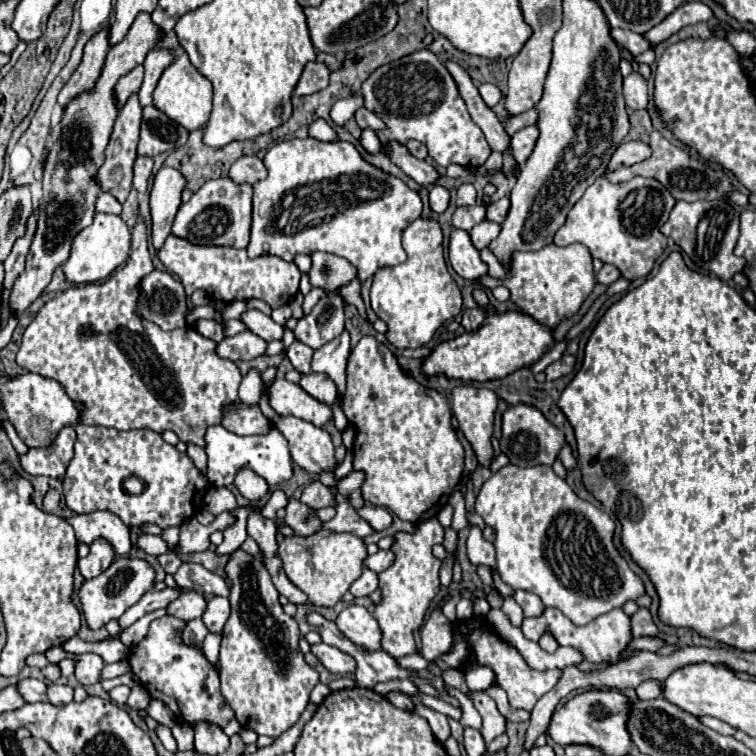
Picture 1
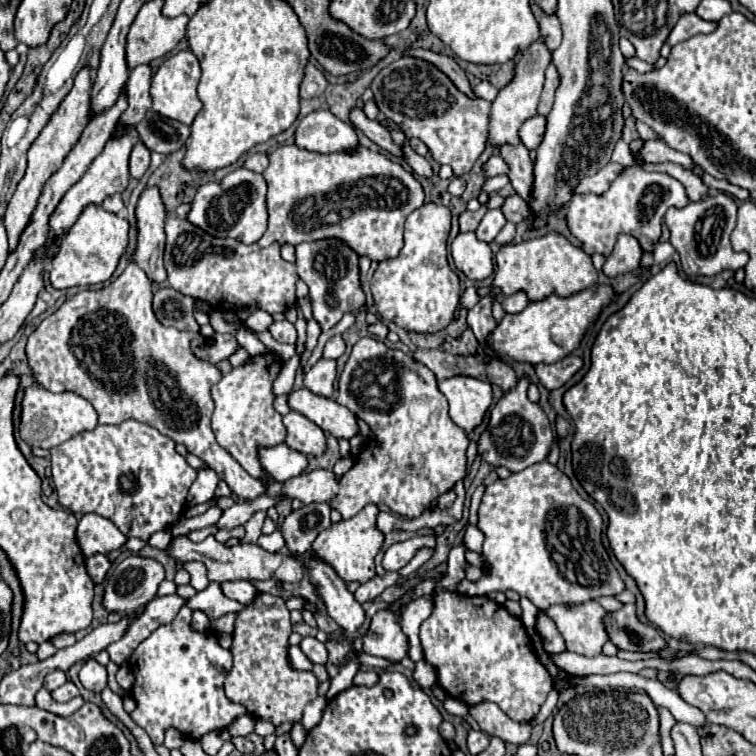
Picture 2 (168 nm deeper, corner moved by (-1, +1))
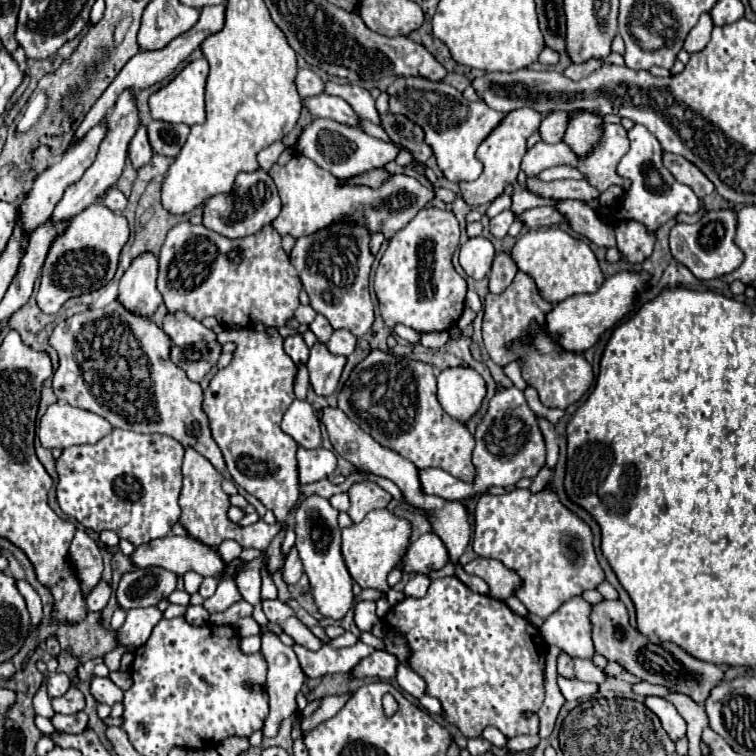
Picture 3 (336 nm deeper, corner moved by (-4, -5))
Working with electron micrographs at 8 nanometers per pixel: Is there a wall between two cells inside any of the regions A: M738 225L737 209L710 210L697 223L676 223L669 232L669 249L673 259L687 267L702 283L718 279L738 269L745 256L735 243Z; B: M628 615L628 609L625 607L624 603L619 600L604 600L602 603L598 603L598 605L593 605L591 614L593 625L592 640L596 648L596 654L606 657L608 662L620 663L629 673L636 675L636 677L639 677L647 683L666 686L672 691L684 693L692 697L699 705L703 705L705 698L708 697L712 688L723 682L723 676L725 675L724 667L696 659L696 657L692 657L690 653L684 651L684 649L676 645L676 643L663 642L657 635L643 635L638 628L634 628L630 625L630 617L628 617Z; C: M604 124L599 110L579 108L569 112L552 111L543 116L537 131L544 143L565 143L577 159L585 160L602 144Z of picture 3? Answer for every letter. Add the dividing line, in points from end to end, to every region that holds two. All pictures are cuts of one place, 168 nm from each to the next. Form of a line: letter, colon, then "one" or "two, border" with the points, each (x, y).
A: one
B: one
C: two, border (569, 112), (560, 138), (561, 141)

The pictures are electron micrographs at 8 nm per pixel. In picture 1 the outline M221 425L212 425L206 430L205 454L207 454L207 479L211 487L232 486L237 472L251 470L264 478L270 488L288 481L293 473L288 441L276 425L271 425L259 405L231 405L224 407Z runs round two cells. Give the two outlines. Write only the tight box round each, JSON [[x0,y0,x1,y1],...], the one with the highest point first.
[[221,403,271,436],[205,425,293,488]]

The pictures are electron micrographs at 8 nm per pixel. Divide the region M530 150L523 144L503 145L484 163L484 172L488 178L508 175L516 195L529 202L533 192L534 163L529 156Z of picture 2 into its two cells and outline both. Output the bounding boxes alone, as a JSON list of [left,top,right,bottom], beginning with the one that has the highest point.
[[497,144,534,202],[483,153,510,178]]

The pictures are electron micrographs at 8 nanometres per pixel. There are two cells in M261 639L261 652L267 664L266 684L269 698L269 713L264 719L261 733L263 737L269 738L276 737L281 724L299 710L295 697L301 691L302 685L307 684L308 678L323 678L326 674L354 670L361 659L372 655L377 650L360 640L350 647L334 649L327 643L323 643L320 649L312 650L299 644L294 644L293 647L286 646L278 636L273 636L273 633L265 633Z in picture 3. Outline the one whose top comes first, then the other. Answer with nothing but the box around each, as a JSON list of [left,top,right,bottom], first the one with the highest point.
[[261,633,307,737],[293,640,377,678]]

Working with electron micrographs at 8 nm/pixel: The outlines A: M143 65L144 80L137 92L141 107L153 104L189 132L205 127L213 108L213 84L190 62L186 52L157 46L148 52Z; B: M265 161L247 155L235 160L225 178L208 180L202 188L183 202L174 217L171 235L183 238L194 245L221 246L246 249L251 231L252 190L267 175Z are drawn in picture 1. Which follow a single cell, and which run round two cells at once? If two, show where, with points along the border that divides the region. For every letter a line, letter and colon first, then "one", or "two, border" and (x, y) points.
A: two, border (176, 52), (175, 57), (163, 70), (153, 89), (153, 103)
B: two, border (227, 177), (235, 183), (247, 183), (253, 186)

